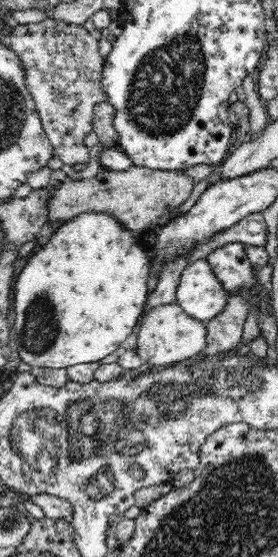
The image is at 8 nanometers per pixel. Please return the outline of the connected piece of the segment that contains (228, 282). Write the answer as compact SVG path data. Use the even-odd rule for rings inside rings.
M241 242L215 247L207 254L206 260L211 264L215 277L219 279L227 294L246 289L252 295L251 287L255 285L252 263L247 260Z

